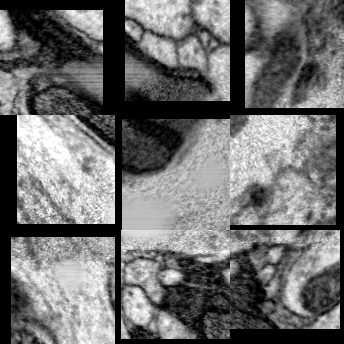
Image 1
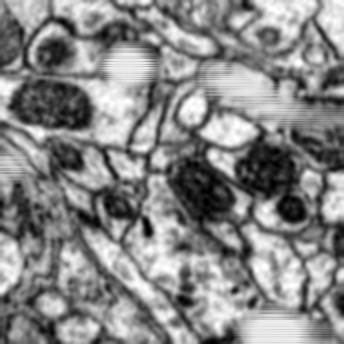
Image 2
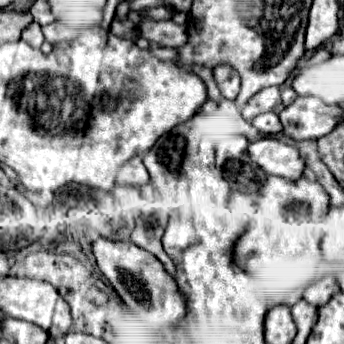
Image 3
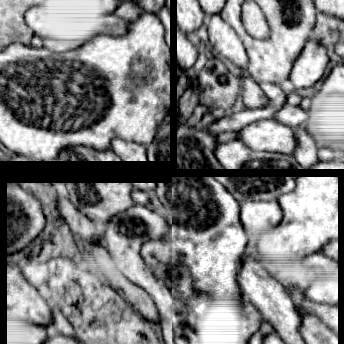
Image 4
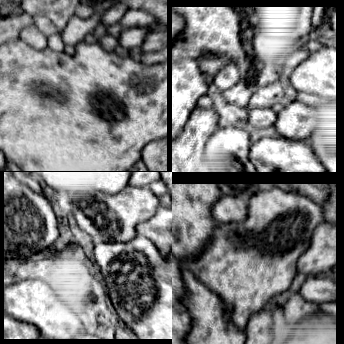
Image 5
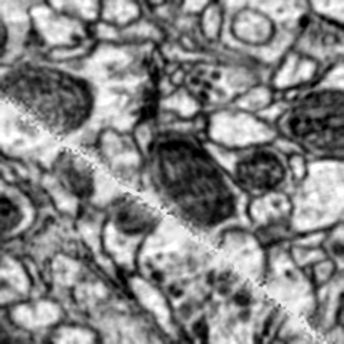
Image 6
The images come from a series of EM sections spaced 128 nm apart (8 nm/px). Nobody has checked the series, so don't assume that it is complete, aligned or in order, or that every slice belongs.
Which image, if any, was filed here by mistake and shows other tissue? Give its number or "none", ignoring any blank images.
1

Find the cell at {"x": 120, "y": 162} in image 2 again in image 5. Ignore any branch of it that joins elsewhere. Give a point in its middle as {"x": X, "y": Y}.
{"x": 143, "y": 176}

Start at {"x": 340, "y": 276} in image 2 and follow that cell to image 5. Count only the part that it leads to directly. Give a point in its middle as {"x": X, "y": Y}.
{"x": 297, "y": 309}

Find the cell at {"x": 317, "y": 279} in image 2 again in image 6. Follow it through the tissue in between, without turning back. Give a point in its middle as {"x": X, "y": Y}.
{"x": 302, "y": 257}

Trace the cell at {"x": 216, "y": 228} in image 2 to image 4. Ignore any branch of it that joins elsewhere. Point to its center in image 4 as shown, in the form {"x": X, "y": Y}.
{"x": 259, "y": 287}

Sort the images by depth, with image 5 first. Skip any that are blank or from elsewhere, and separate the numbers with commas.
5, 3, 4, 6, 2

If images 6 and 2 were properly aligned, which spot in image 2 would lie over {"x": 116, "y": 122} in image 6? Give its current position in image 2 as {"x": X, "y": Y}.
{"x": 129, "y": 143}

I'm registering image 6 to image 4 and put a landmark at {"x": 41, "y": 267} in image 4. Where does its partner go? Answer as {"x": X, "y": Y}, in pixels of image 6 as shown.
{"x": 37, "y": 259}

